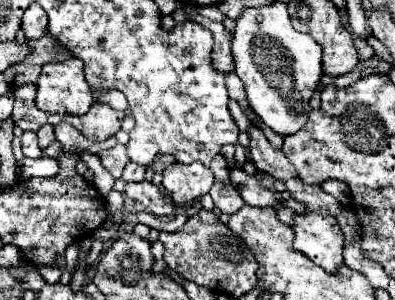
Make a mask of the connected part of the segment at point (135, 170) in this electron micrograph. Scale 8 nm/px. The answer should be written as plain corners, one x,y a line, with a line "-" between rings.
128,163
124,173
122,173
122,179
124,181
142,181
146,175
146,167
144,165
138,165
138,163

